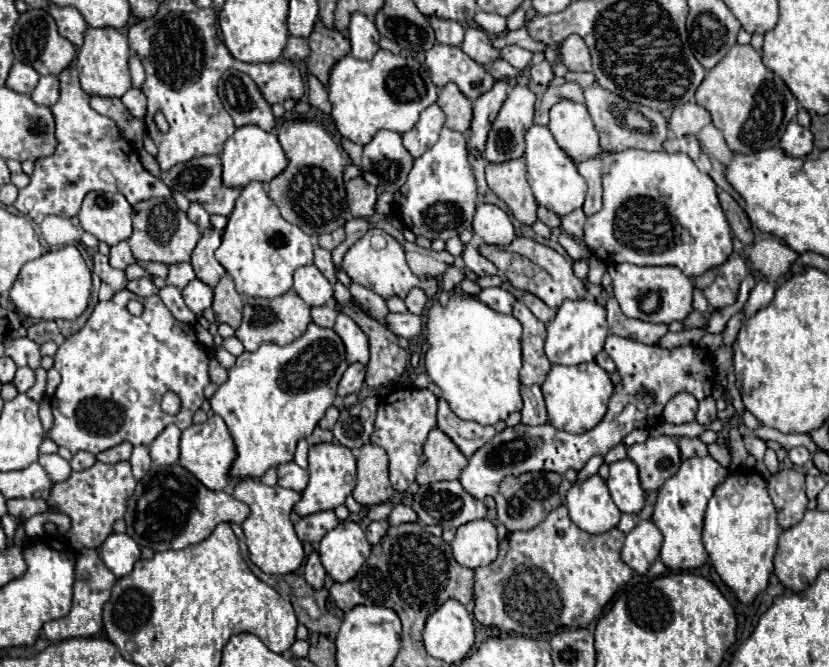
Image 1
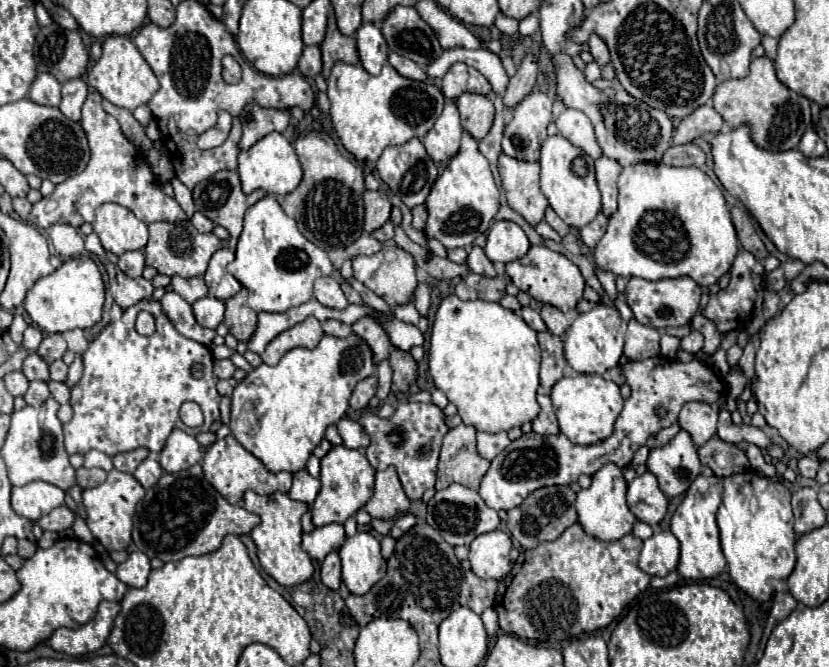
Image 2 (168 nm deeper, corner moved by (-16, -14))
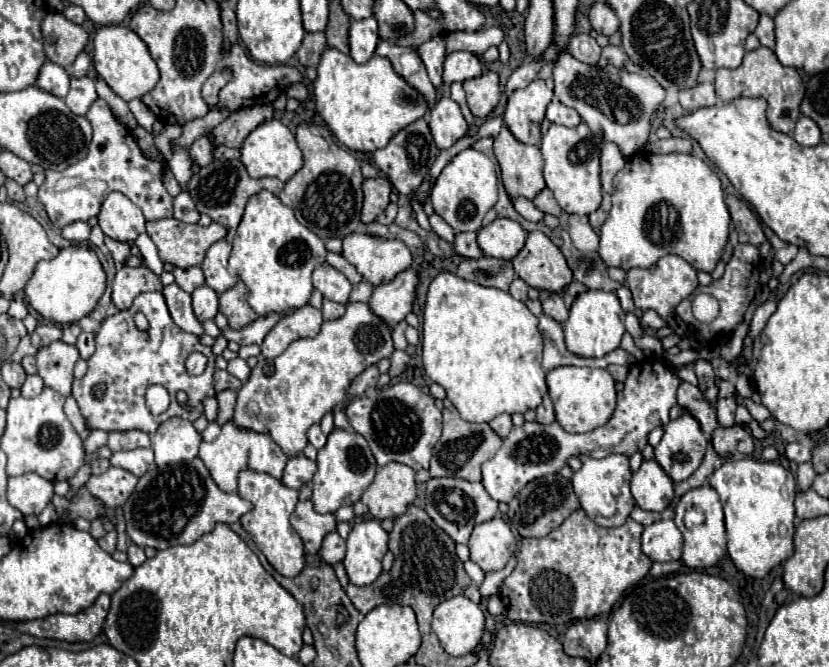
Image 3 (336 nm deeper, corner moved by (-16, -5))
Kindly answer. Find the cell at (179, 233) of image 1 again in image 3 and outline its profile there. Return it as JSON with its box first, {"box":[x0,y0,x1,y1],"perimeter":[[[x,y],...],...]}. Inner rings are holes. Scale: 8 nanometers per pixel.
{"box":[146,219,226,269],"perimeter":[[[178,219],[148,221],[146,233],[158,247],[160,259],[182,269],[200,265],[200,261],[204,261],[204,253],[208,251],[208,247],[226,237],[224,225],[220,223],[202,227],[186,225]]]}

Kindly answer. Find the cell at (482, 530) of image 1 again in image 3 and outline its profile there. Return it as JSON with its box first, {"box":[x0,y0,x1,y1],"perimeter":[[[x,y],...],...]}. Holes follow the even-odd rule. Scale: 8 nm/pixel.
{"box":[468,517,516,573],"perimeter":[[[494,517],[474,527],[468,547],[470,559],[488,573],[502,569],[508,563],[510,555],[516,551],[516,539],[508,523]]]}

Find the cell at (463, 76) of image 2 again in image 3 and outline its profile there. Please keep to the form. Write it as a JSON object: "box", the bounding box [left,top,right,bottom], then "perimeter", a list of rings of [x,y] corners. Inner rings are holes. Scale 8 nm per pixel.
{"box":[444,51,482,85],"perimeter":[[[454,51],[446,57],[444,63],[444,83],[452,85],[456,81],[468,81],[482,75],[482,63],[474,53]]]}

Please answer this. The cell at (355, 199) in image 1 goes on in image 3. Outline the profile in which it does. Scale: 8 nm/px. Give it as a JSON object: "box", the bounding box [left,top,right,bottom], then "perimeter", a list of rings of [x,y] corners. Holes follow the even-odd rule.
{"box":[362,175,392,223],"perimeter":[[[378,175],[376,179],[366,179],[362,185],[364,191],[364,207],[362,207],[362,221],[372,223],[390,203],[390,191],[392,185],[384,175]]]}

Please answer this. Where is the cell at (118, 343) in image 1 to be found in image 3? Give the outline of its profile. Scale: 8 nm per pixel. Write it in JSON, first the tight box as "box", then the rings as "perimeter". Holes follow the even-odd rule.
{"box":[72,291,216,433],"perimeter":[[[158,291],[150,293],[140,293],[130,309],[118,311],[116,315],[110,315],[102,321],[100,331],[96,333],[96,351],[88,359],[88,371],[80,381],[72,383],[72,397],[76,399],[80,413],[86,421],[88,429],[102,429],[102,431],[144,431],[144,433],[154,433],[160,423],[164,423],[170,417],[182,417],[188,421],[196,421],[200,415],[204,415],[204,399],[206,397],[216,397],[214,391],[214,359],[216,355],[212,353],[210,347],[200,343],[200,337],[192,333],[184,333],[170,317],[164,295]],[[142,311],[150,323],[148,331],[140,331],[134,325],[134,315]],[[192,351],[200,351],[208,357],[206,371],[200,377],[192,377],[186,373],[184,361]],[[154,383],[160,383],[168,389],[172,403],[170,409],[164,411],[162,415],[152,415],[144,403],[146,389]],[[98,385],[106,385],[104,395],[98,399],[94,395],[94,389]],[[184,389],[190,397],[192,411],[184,411],[178,401],[176,393]]]}

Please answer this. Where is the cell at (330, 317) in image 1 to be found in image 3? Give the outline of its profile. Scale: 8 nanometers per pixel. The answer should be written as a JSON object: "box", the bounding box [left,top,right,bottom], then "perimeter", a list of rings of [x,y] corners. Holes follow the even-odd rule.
{"box":[322,299,346,321],"perimeter":[[[324,299],[324,305],[322,305],[322,315],[326,321],[330,319],[340,319],[346,311],[346,305],[340,305],[340,303],[334,303],[334,301],[328,301]]]}

